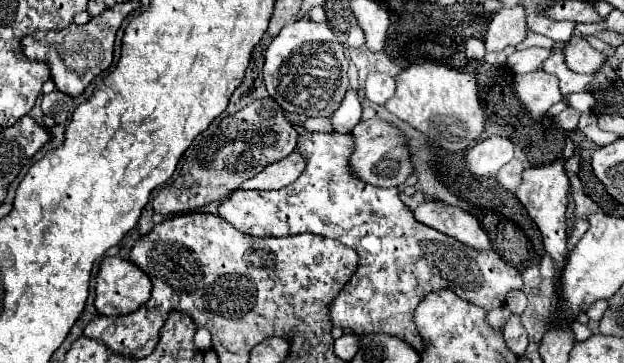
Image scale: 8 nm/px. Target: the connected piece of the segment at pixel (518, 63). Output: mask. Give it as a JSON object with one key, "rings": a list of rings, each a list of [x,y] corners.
{"rings":[[[527,48],[527,50],[517,50],[515,56],[507,58],[507,66],[515,72],[515,74],[527,74],[527,72],[535,72],[537,68],[541,68],[541,62],[549,56],[547,48]]]}

